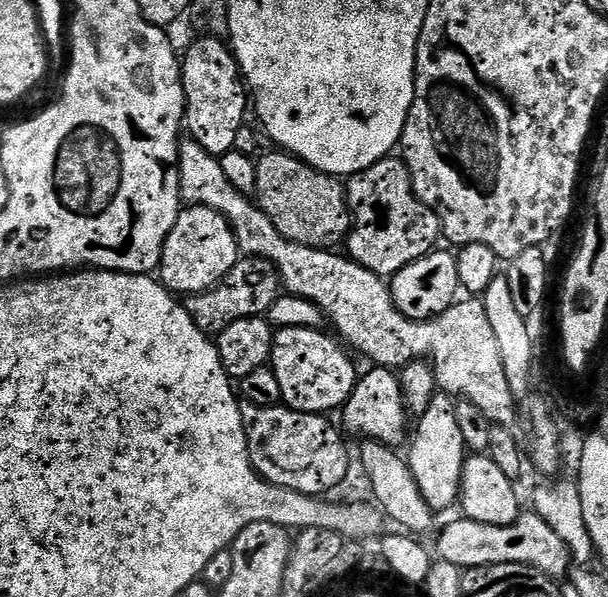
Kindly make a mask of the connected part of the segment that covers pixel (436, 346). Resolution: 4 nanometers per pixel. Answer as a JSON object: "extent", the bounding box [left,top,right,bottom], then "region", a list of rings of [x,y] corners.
{"extent":[180,137,518,425],"region":[[[190,137],[185,138],[180,144],[180,198],[185,204],[194,207],[205,206],[222,213],[222,217],[226,217],[226,221],[232,226],[236,244],[239,245],[241,252],[253,259],[265,259],[274,264],[276,272],[280,275],[283,290],[290,295],[306,297],[306,301],[313,303],[324,315],[325,320],[336,326],[335,334],[353,352],[361,351],[369,359],[369,364],[399,369],[405,367],[407,363],[430,361],[436,368],[437,384],[445,392],[455,393],[478,405],[478,409],[482,409],[482,413],[490,417],[493,425],[512,425],[515,421],[518,399],[510,389],[510,381],[506,377],[506,369],[502,367],[502,357],[498,353],[498,340],[494,338],[494,328],[490,326],[486,309],[479,298],[465,298],[465,303],[457,301],[435,319],[407,319],[394,305],[391,286],[381,276],[358,265],[351,257],[336,255],[340,253],[335,250],[319,251],[282,237],[282,233],[274,229],[270,217],[266,217],[263,209],[249,196],[238,193],[234,185],[230,185],[226,173],[222,173],[219,158],[206,153],[206,149],[202,149],[202,145],[198,145]]]}

